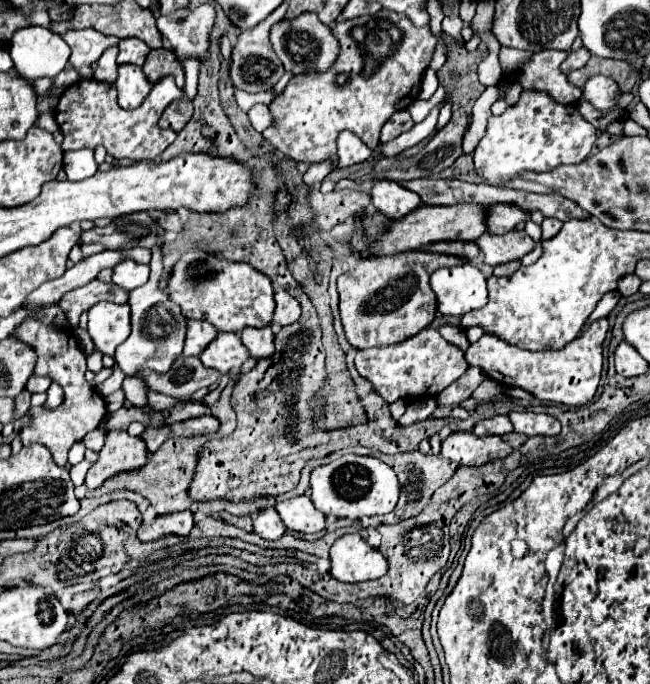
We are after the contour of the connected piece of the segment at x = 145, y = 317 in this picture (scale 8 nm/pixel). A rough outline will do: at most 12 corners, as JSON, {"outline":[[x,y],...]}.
{"outline":[[150,278],[130,292],[132,334],[116,348],[126,376],[170,370],[182,356],[186,316]]}

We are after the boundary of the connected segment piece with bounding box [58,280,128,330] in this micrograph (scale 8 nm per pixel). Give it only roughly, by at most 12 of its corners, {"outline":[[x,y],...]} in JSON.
{"outline":[[92,280],[58,302],[76,330],[82,312],[98,302],[128,304],[128,292]]}

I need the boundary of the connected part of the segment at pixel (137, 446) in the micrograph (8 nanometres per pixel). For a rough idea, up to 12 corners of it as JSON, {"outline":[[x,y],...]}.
{"outline":[[110,430],[84,484],[96,490],[120,472],[148,462],[146,446]]}

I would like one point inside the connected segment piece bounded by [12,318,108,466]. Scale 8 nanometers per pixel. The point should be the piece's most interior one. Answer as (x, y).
(59, 358)

